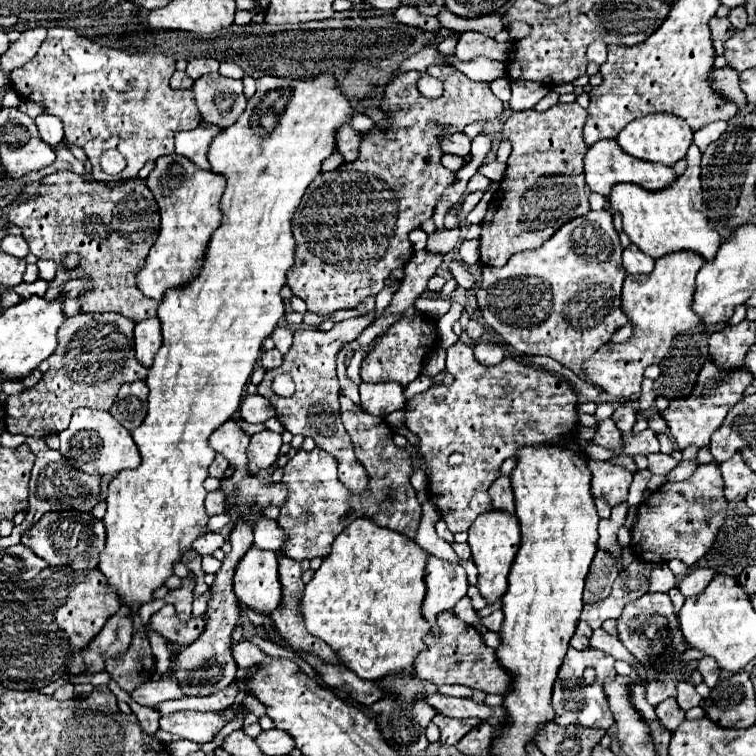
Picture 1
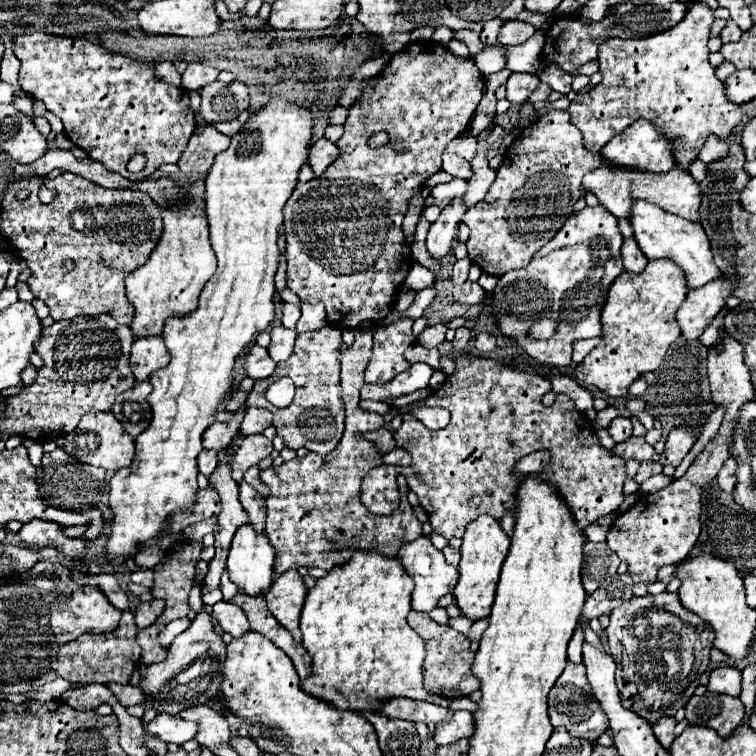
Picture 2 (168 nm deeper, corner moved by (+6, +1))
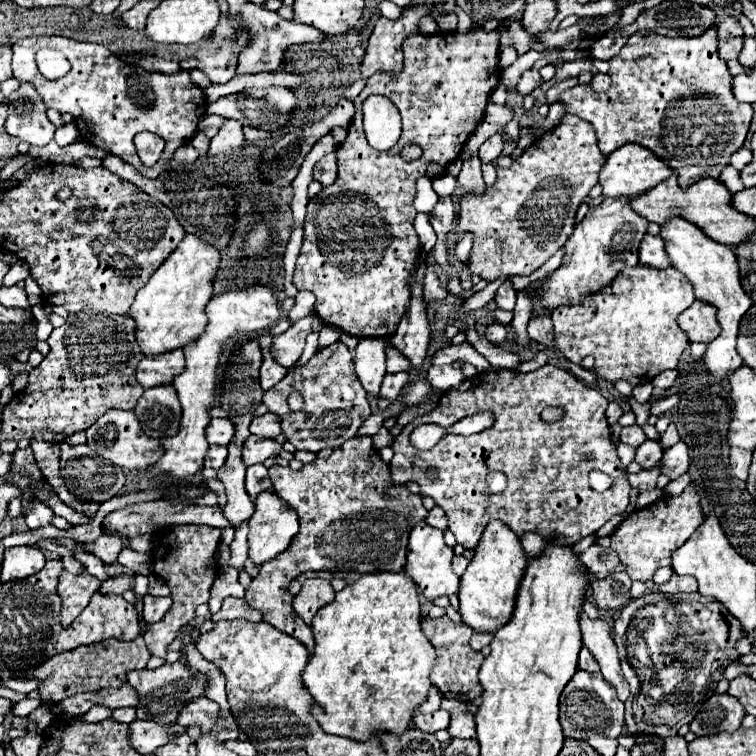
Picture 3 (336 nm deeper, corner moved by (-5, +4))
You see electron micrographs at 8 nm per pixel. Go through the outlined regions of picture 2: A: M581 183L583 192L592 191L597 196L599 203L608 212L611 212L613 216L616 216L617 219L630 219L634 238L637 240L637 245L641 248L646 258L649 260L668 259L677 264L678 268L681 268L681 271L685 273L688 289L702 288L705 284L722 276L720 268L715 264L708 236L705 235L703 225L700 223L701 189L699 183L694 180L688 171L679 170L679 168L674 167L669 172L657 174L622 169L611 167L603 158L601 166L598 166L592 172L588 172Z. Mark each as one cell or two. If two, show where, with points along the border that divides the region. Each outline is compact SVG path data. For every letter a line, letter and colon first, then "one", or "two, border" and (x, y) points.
A: two, border (630, 218), (631, 204), (637, 199), (645, 199), (670, 213), (699, 223)

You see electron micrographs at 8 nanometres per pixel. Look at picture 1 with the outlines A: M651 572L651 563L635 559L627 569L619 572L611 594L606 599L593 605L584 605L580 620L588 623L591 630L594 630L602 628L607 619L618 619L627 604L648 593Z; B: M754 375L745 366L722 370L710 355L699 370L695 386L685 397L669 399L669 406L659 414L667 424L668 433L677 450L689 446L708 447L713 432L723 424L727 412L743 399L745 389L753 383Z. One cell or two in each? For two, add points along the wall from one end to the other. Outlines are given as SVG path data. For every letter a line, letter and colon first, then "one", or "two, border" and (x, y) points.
A: one
B: one

